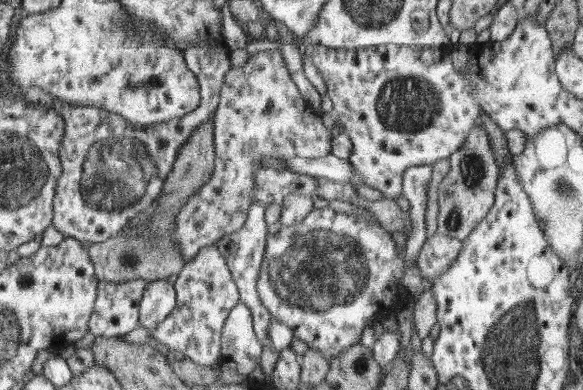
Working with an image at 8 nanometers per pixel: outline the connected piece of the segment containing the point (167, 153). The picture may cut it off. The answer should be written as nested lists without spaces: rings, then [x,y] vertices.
[[[193,45],[184,51],[184,57],[188,68],[199,79],[201,105],[183,118],[149,124],[145,128],[139,128],[117,112],[107,112],[105,108],[69,104],[39,87],[25,89],[24,95],[29,104],[39,106],[43,103],[45,108],[55,108],[67,122],[60,151],[63,175],[56,187],[52,223],[63,235],[81,240],[86,246],[104,243],[123,233],[127,223],[131,223],[162,195],[181,147],[191,139],[193,131],[201,123],[216,115],[223,79],[229,71],[225,63],[225,57],[229,59],[229,51],[223,53],[223,47],[217,45]]]

